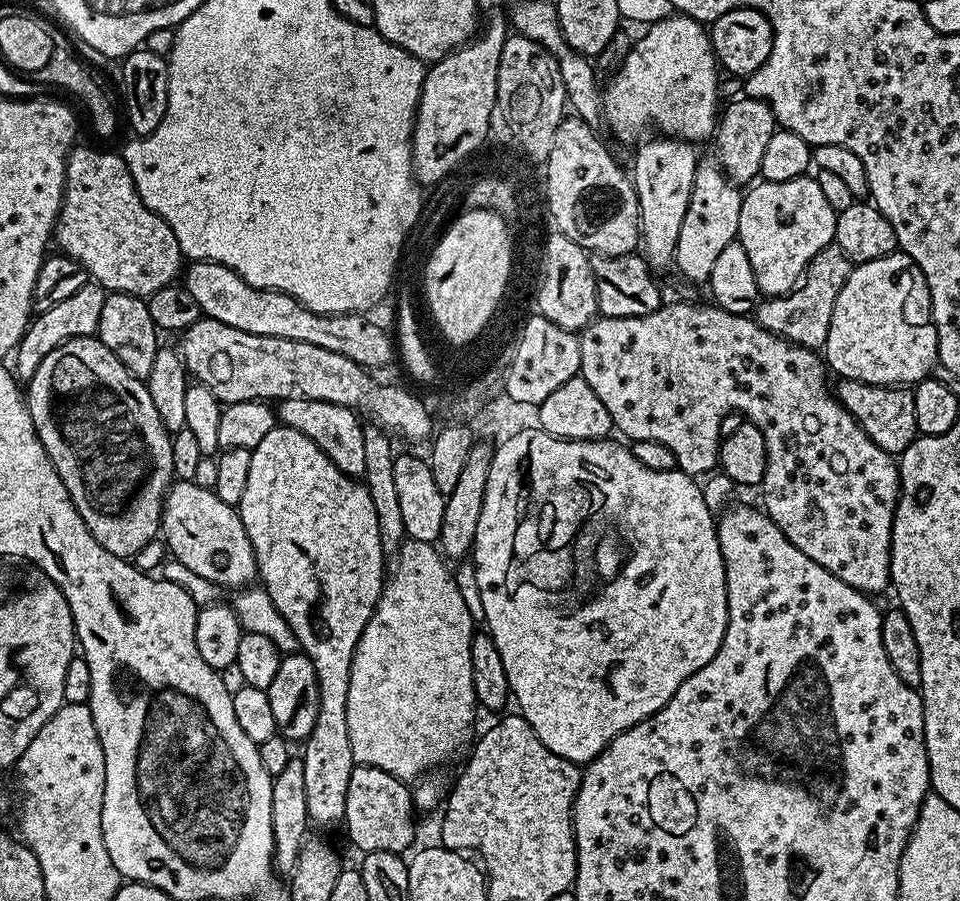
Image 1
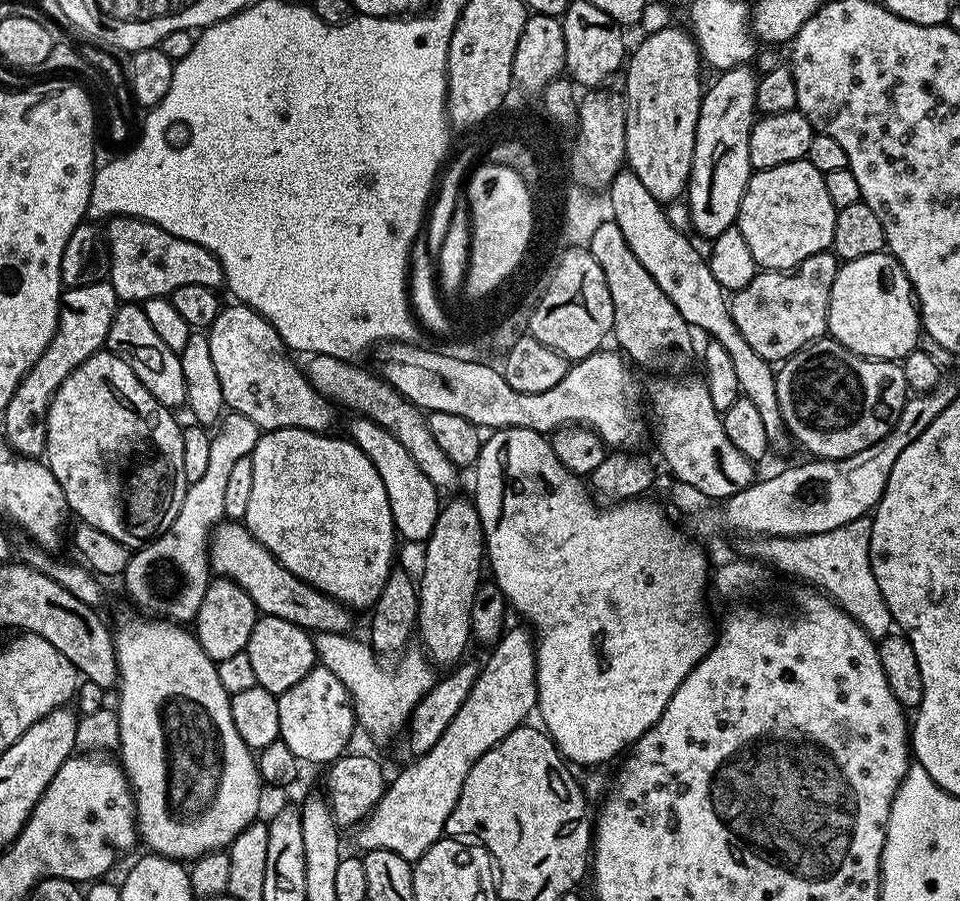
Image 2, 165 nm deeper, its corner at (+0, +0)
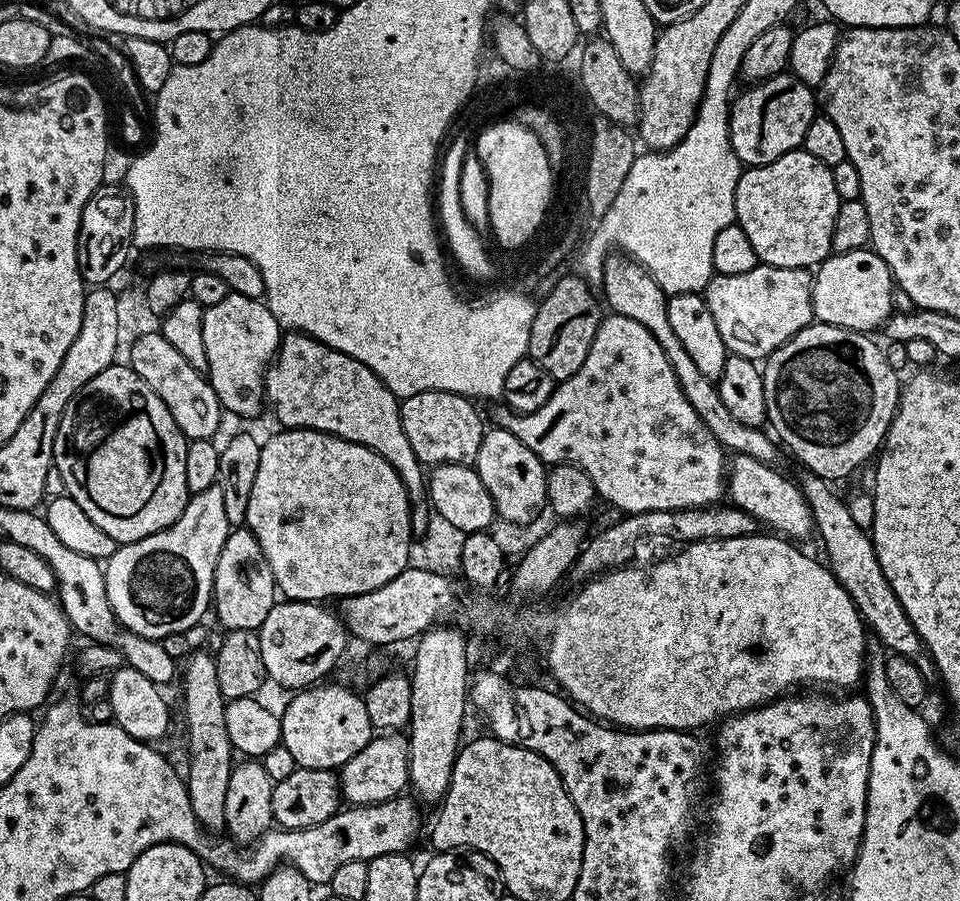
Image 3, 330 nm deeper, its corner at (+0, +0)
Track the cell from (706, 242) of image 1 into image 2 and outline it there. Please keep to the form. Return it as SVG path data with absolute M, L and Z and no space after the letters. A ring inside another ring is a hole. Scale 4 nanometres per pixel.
M741 66L730 68L719 73L720 76L711 85L705 87L704 96L700 100L698 126L694 138L694 154L692 169L688 175L686 201L688 200L688 216L692 219L692 228L700 236L705 236L708 242L715 240L722 230L733 227L740 219L742 198L746 194L748 179L753 174L750 162L750 134L752 126L758 119L756 110L757 73L751 72L751 67Z

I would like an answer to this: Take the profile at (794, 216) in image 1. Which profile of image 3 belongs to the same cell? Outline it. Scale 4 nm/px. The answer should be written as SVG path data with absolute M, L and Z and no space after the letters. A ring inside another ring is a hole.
M787 152L769 164L748 166L736 187L736 219L754 245L761 264L815 269L832 252L834 218L841 198L834 190L834 174L814 154Z

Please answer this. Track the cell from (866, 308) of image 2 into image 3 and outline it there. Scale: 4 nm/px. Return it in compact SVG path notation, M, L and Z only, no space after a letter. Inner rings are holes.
M871 247L837 252L815 269L812 277L812 314L819 323L872 334L883 329L894 311L894 281L886 262Z

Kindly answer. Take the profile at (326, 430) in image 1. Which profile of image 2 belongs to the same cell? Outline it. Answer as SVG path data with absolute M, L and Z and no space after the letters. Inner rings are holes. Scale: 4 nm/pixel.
M232 302L229 308L228 305L221 307L218 318L214 318L206 335L222 398L231 411L250 418L250 422L264 432L283 428L301 428L325 434L333 431L332 423L336 420L337 411L333 401L314 390L301 365L299 368L291 360L293 357L284 345L284 339L265 316L245 304Z

